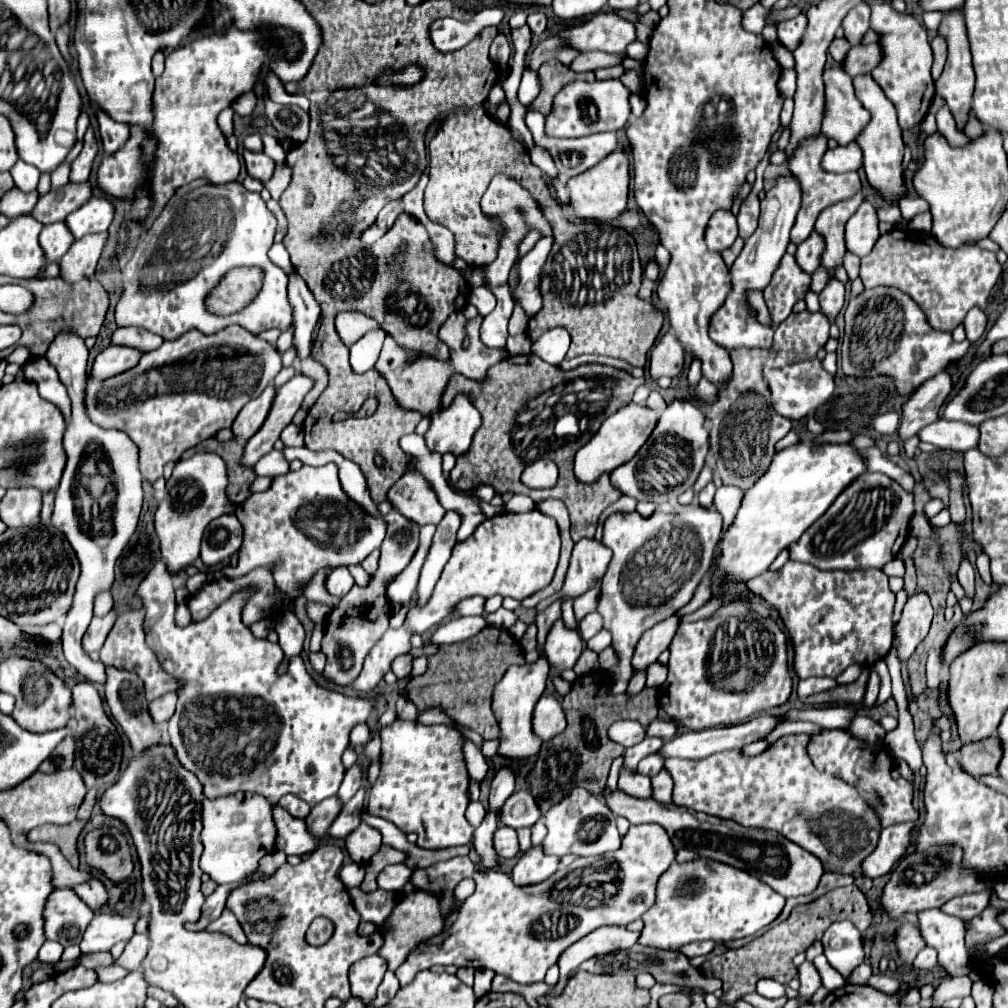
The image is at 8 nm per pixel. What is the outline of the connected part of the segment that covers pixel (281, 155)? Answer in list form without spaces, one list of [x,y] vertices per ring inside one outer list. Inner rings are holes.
[[[265,133],[262,140],[264,145],[263,152],[266,155],[271,157],[276,163],[282,163],[285,161],[286,154],[282,145],[276,137],[272,137],[271,135]]]

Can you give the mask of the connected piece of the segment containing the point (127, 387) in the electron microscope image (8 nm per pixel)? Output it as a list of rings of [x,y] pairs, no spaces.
[[[229,325],[215,335],[189,331],[175,341],[163,341],[155,351],[143,353],[141,361],[107,381],[87,381],[87,415],[101,427],[115,427],[125,431],[139,447],[139,471],[147,483],[155,483],[163,475],[167,461],[179,461],[181,453],[195,447],[203,439],[213,437],[219,429],[231,427],[239,409],[257,397],[281,371],[281,357],[275,345],[255,337],[239,325]]]

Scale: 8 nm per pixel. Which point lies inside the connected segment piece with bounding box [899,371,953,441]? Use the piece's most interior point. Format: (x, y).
(921, 408)

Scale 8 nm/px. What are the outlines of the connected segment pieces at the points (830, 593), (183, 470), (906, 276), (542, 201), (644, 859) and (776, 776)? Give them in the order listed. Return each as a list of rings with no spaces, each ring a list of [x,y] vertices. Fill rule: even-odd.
[[[787,561],[779,571],[765,571],[763,575],[747,581],[751,593],[765,599],[781,617],[793,645],[793,669],[799,679],[811,675],[839,677],[849,665],[857,663],[871,667],[891,651],[893,643],[893,611],[895,593],[889,589],[887,575],[881,569],[855,569],[855,571],[821,571],[807,563]]]
[[[197,453],[175,465],[167,481],[165,497],[155,511],[155,533],[161,543],[161,557],[171,575],[185,571],[199,557],[199,543],[205,527],[219,515],[235,511],[235,505],[231,505],[225,495],[225,487],[225,463],[215,453]]]
[[[893,229],[881,235],[871,253],[861,259],[859,275],[867,289],[877,285],[899,287],[901,291],[909,293],[919,307],[923,307],[929,323],[935,329],[953,331],[973,305],[981,309],[987,305],[989,293],[1001,275],[1001,265],[993,251],[979,247],[947,249],[929,233]]]
[[[483,107],[449,113],[429,143],[429,183],[425,189],[425,213],[455,235],[455,255],[467,261],[469,267],[491,263],[499,249],[503,229],[497,219],[485,217],[479,203],[485,193],[481,185],[489,185],[489,181],[498,173],[511,175],[521,187],[525,187],[547,219],[559,219],[559,215],[563,215],[559,203],[553,199],[547,177],[539,167],[531,163],[527,151],[515,143],[503,123],[489,117]]]
[[[637,825],[629,827],[619,851],[603,857],[575,859],[571,865],[555,871],[547,881],[531,887],[515,887],[511,877],[503,871],[477,871],[469,857],[453,857],[427,869],[417,869],[411,875],[411,883],[415,883],[417,889],[437,895],[443,915],[451,905],[455,885],[463,877],[473,877],[477,889],[463,903],[445,943],[439,947],[421,943],[395,975],[401,987],[405,987],[419,971],[431,965],[455,965],[493,969],[523,985],[539,983],[547,969],[557,963],[557,957],[587,933],[603,925],[619,927],[619,919],[639,919],[653,905],[657,879],[667,871],[673,859],[675,847],[663,827]],[[601,879],[607,879],[607,897]]]
[[[785,735],[757,757],[741,757],[739,749],[735,749],[735,751],[721,751],[719,755],[711,755],[699,761],[667,759],[665,767],[675,781],[673,803],[677,803],[679,807],[715,815],[719,819],[731,819],[745,827],[779,831],[789,841],[797,843],[799,847],[819,857],[823,861],[825,871],[857,873],[861,859],[865,859],[877,845],[881,831],[879,819],[867,807],[867,803],[863,803],[859,791],[853,785],[813,767],[805,751],[807,741],[809,741],[807,735]]]

